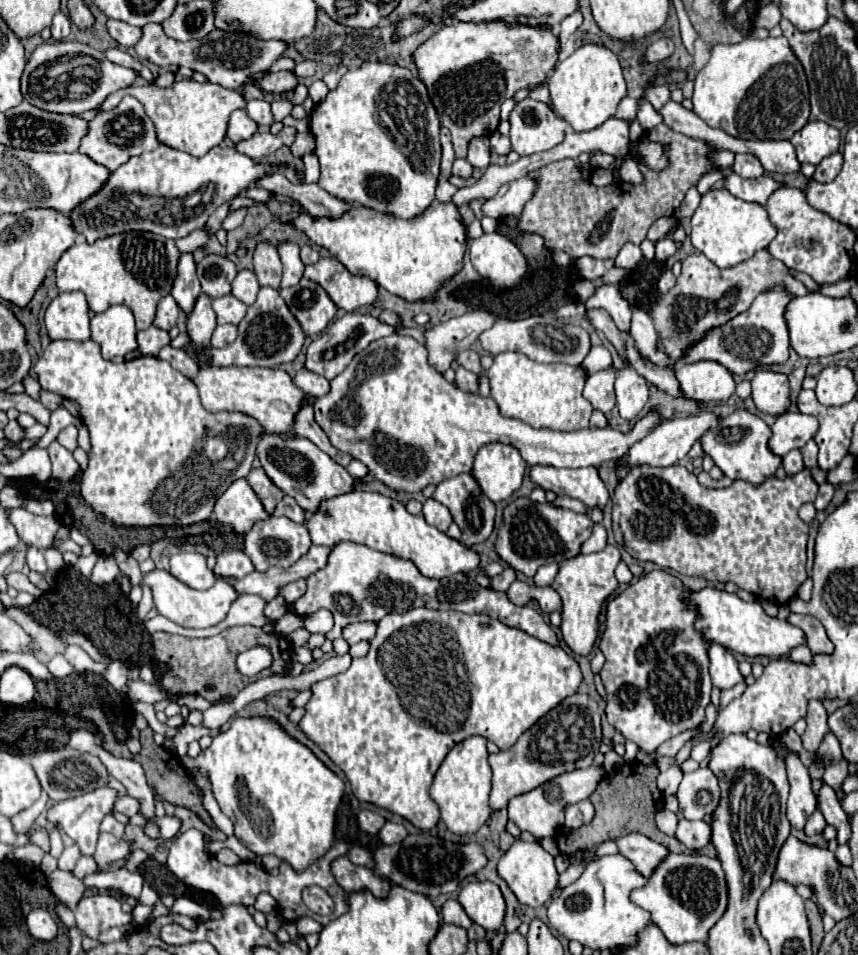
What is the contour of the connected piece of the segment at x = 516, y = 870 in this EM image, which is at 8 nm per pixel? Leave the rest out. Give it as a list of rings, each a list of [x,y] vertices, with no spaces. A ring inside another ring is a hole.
[[[517,840],[507,852],[503,852],[503,856],[497,864],[497,872],[507,882],[507,886],[517,896],[517,900],[521,904],[527,904],[533,908],[545,904],[551,898],[553,890],[557,888],[557,870],[553,864],[553,856],[549,852],[545,852],[537,842]]]

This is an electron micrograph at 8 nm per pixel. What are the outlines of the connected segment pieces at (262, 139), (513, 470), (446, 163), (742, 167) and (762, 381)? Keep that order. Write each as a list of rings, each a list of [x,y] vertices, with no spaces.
[[[283,128],[279,134],[271,134],[271,132],[257,132],[253,134],[249,140],[243,140],[237,144],[237,150],[245,156],[253,156],[253,160],[261,160],[269,154],[273,154],[275,150],[279,150],[281,146],[291,146],[293,140],[297,136],[295,128]]]
[[[495,442],[483,446],[475,454],[471,474],[481,492],[491,498],[491,502],[501,502],[521,486],[525,468],[527,464],[521,460],[517,448]]]
[[[441,126],[441,147],[442,157],[440,164],[440,181],[448,181],[452,175],[453,160],[455,160],[455,154],[453,154],[453,144],[451,144],[451,134],[445,126]]]
[[[737,154],[737,156],[735,156],[733,170],[735,170],[741,178],[759,178],[759,176],[765,174],[761,162],[759,162],[753,154]]]
[[[757,370],[753,384],[753,402],[759,412],[781,416],[791,406],[791,388],[785,374],[769,372],[769,370]]]

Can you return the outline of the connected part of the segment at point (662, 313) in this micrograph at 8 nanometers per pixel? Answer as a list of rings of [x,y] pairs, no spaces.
[[[759,250],[753,258],[733,266],[733,268],[717,268],[705,254],[691,254],[683,260],[681,274],[677,284],[659,296],[657,304],[651,310],[651,320],[659,334],[661,346],[665,348],[671,360],[681,360],[685,352],[697,344],[711,328],[723,326],[727,320],[745,312],[757,294],[773,284],[789,284],[789,292],[795,296],[805,296],[807,288],[803,282],[791,278],[787,274],[787,266],[769,256],[767,250]]]

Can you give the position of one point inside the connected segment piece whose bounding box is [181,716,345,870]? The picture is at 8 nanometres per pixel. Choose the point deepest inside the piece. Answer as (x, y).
(282, 799)

